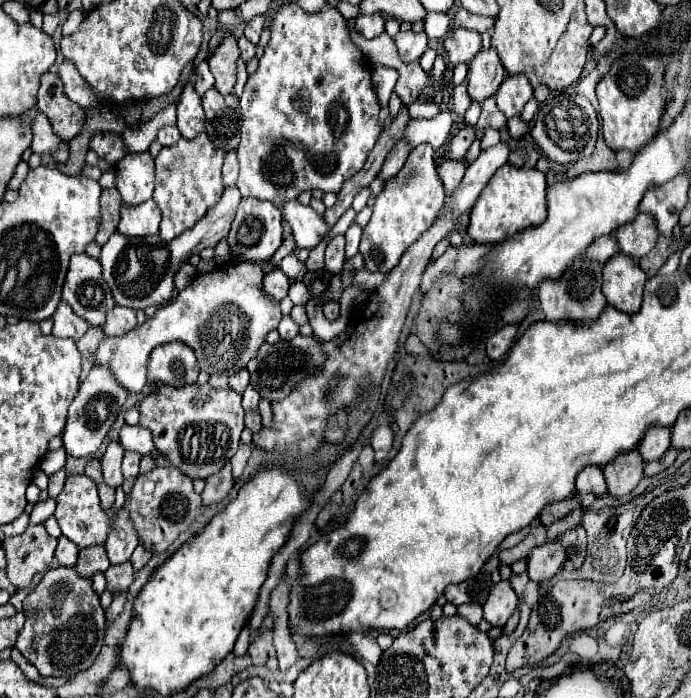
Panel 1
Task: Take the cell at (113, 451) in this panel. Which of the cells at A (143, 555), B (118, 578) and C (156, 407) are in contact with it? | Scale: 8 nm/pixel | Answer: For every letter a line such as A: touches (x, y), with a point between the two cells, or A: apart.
A: apart
B: apart
C: apart

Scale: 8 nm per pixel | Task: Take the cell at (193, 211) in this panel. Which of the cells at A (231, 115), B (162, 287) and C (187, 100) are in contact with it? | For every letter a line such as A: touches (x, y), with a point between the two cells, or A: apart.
A: touches (213, 143)
B: touches (195, 223)
C: touches (194, 136)

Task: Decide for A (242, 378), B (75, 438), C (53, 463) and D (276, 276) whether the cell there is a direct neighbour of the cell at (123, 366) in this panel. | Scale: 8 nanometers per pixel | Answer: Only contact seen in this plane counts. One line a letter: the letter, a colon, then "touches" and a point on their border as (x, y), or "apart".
A: touches (236, 371)
B: touches (114, 375)
C: apart
D: touches (266, 292)

